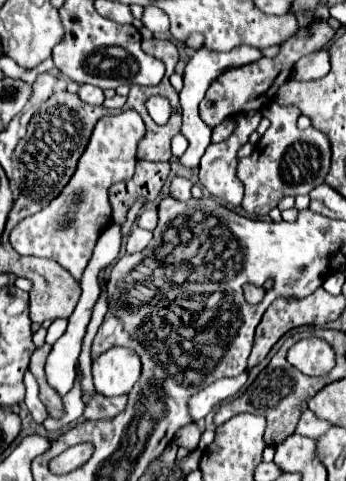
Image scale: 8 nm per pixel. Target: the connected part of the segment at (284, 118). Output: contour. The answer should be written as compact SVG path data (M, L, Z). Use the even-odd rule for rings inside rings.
M272 103L264 107L262 115L270 119L268 131L254 145L250 157L238 159L236 175L244 185L242 209L250 215L268 215L282 197L286 195L308 195L314 187L324 183L324 177L330 171L330 141L328 137L308 127L306 131L298 129L296 119L300 117L300 109L294 105L278 105Z

